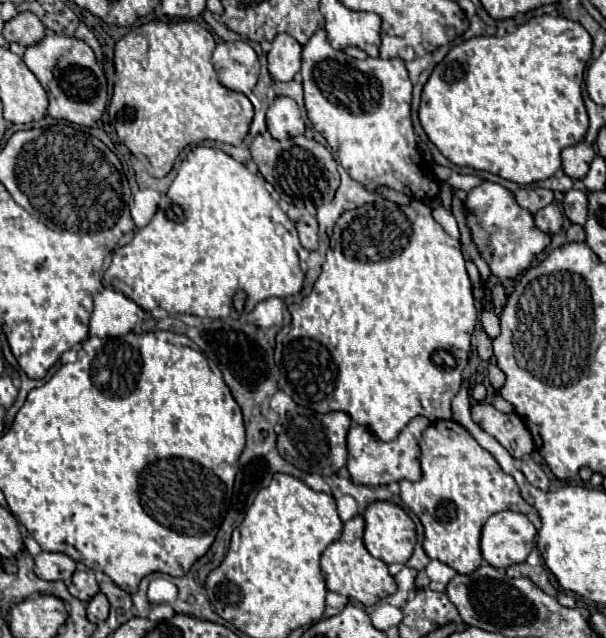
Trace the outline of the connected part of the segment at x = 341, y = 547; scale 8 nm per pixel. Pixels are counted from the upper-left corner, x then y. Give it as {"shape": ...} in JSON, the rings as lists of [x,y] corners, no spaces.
{"shape":[[[361,515],[349,519],[343,527],[341,539],[331,543],[323,555],[321,555],[321,571],[327,581],[327,589],[341,593],[349,599],[361,601],[365,607],[375,605],[383,597],[389,597],[397,591],[395,579],[389,575],[387,565],[379,559],[375,559],[363,545],[363,529],[365,529],[365,519]]]}

